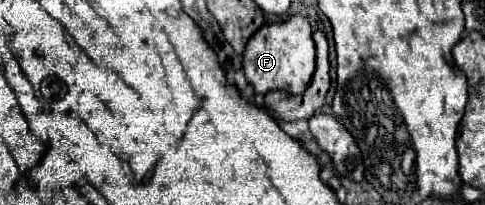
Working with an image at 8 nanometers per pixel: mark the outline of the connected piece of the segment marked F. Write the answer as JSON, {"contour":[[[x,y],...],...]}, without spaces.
{"contour":[[[290,16],[284,22],[264,24],[246,44],[244,50],[244,74],[254,86],[256,94],[270,90],[284,90],[300,94],[306,90],[316,66],[316,50],[312,40],[310,22],[304,16]]]}

